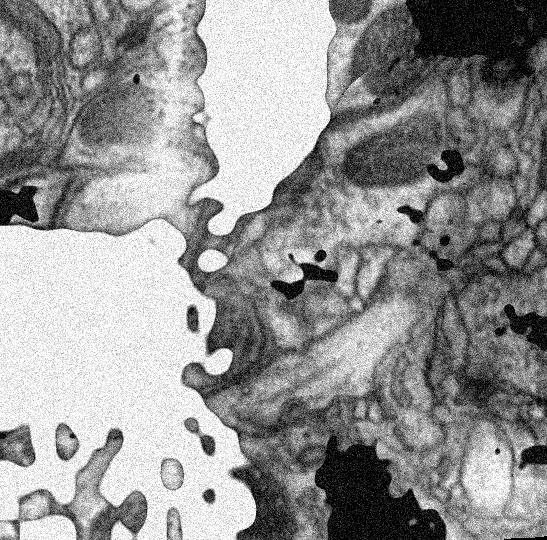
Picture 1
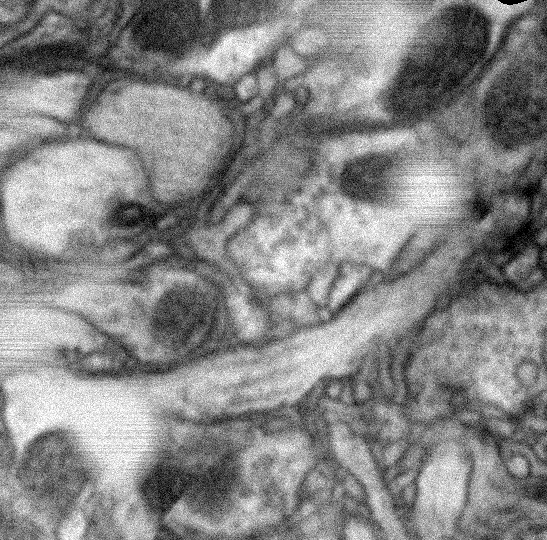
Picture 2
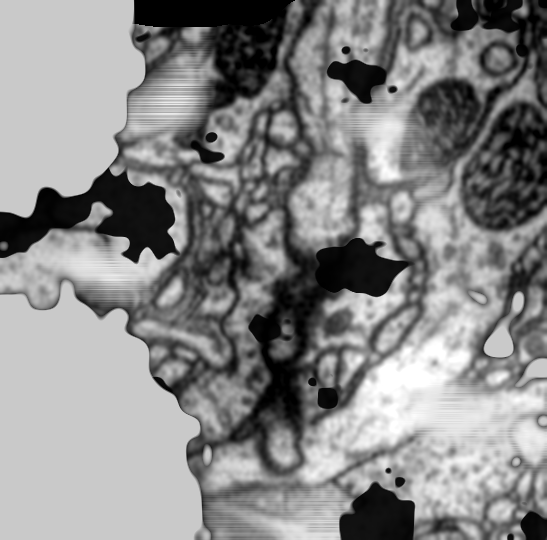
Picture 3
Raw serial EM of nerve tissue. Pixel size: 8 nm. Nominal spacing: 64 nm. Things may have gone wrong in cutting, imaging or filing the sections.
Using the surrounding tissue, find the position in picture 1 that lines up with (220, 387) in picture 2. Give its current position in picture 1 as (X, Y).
(270, 397)

